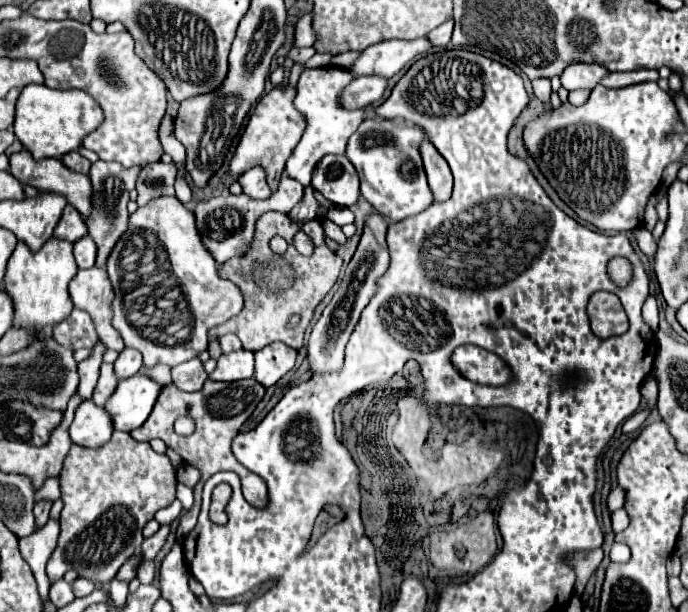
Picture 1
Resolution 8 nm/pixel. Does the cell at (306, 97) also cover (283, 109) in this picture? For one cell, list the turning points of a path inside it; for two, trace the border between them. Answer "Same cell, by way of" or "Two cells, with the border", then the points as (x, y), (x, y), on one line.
Two cells, with the border (286, 164), (306, 128), (306, 118), (294, 107), (294, 97), (297, 95), (296, 87)

